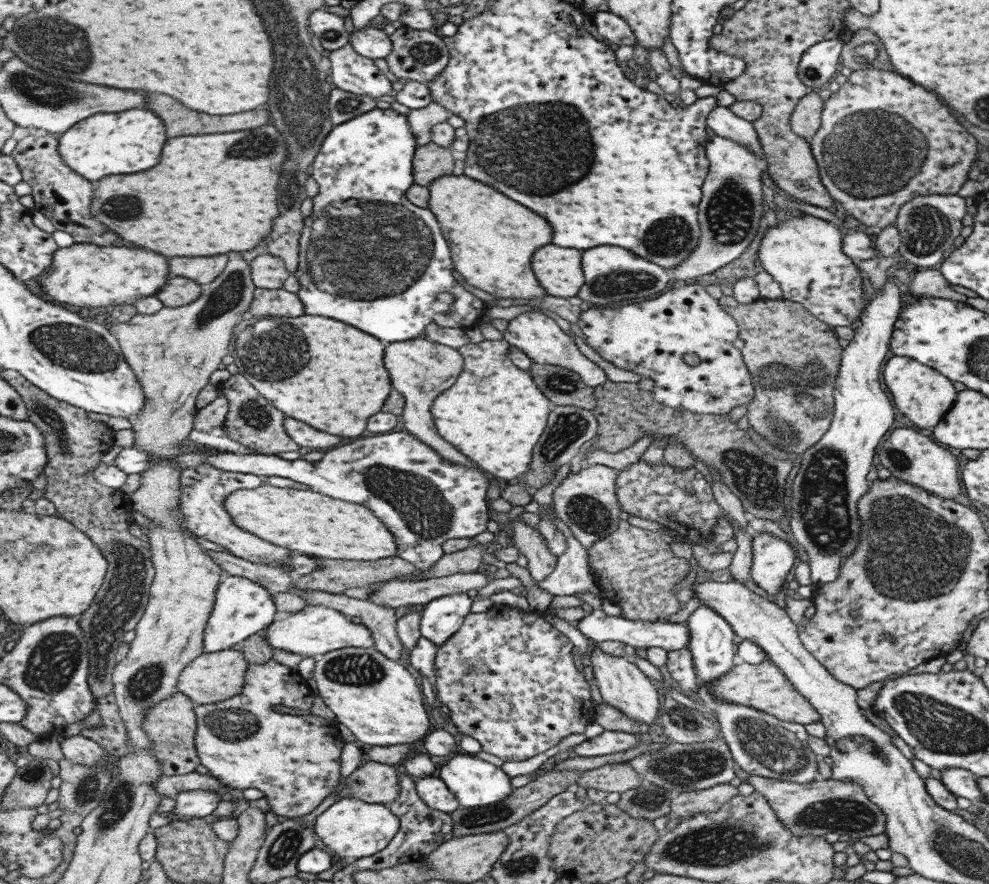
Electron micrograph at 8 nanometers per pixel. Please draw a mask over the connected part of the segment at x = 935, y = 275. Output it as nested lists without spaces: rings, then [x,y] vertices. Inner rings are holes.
[[[929,268],[917,270],[913,279],[910,280],[909,294],[913,298],[945,298],[959,303],[965,303],[966,297],[953,292],[949,284],[943,280],[938,270]]]

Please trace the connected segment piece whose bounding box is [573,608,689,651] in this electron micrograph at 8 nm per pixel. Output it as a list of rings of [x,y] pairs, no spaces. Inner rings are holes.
[[[593,609],[589,614],[580,618],[575,624],[575,628],[585,636],[588,640],[592,640],[595,644],[603,643],[605,640],[613,640],[613,642],[623,642],[632,647],[639,648],[662,648],[666,651],[679,650],[686,648],[689,638],[689,631],[686,623],[669,623],[663,621],[634,621],[625,617],[608,616],[601,609]]]

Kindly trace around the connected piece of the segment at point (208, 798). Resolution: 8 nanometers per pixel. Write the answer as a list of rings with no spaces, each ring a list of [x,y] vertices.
[[[185,790],[173,798],[175,806],[172,810],[173,819],[204,818],[209,820],[211,814],[223,797],[205,790]]]

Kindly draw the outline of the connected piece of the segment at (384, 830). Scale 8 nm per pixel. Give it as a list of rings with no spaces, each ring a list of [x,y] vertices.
[[[341,798],[315,818],[314,834],[326,846],[327,851],[341,859],[357,859],[371,856],[387,846],[398,831],[398,818],[387,806],[361,802],[357,798]]]

